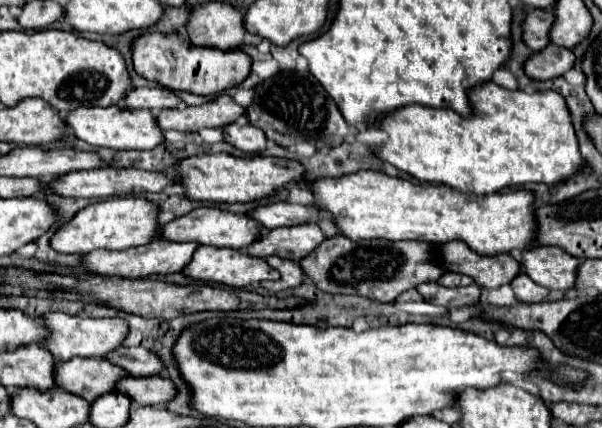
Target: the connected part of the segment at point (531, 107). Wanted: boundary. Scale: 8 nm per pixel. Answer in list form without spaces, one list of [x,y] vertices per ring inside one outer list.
[[[488,80],[478,84],[476,88],[470,88],[468,98],[472,110],[470,116],[460,116],[458,112],[448,108],[426,108],[420,104],[410,104],[376,118],[368,128],[384,130],[388,134],[388,140],[372,146],[372,154],[418,178],[420,182],[446,184],[450,188],[476,196],[486,196],[508,186],[520,186],[540,180],[544,184],[556,184],[584,168],[586,162],[580,156],[578,140],[574,136],[572,120],[562,94],[554,90],[538,90],[528,94],[524,90],[502,88]]]

